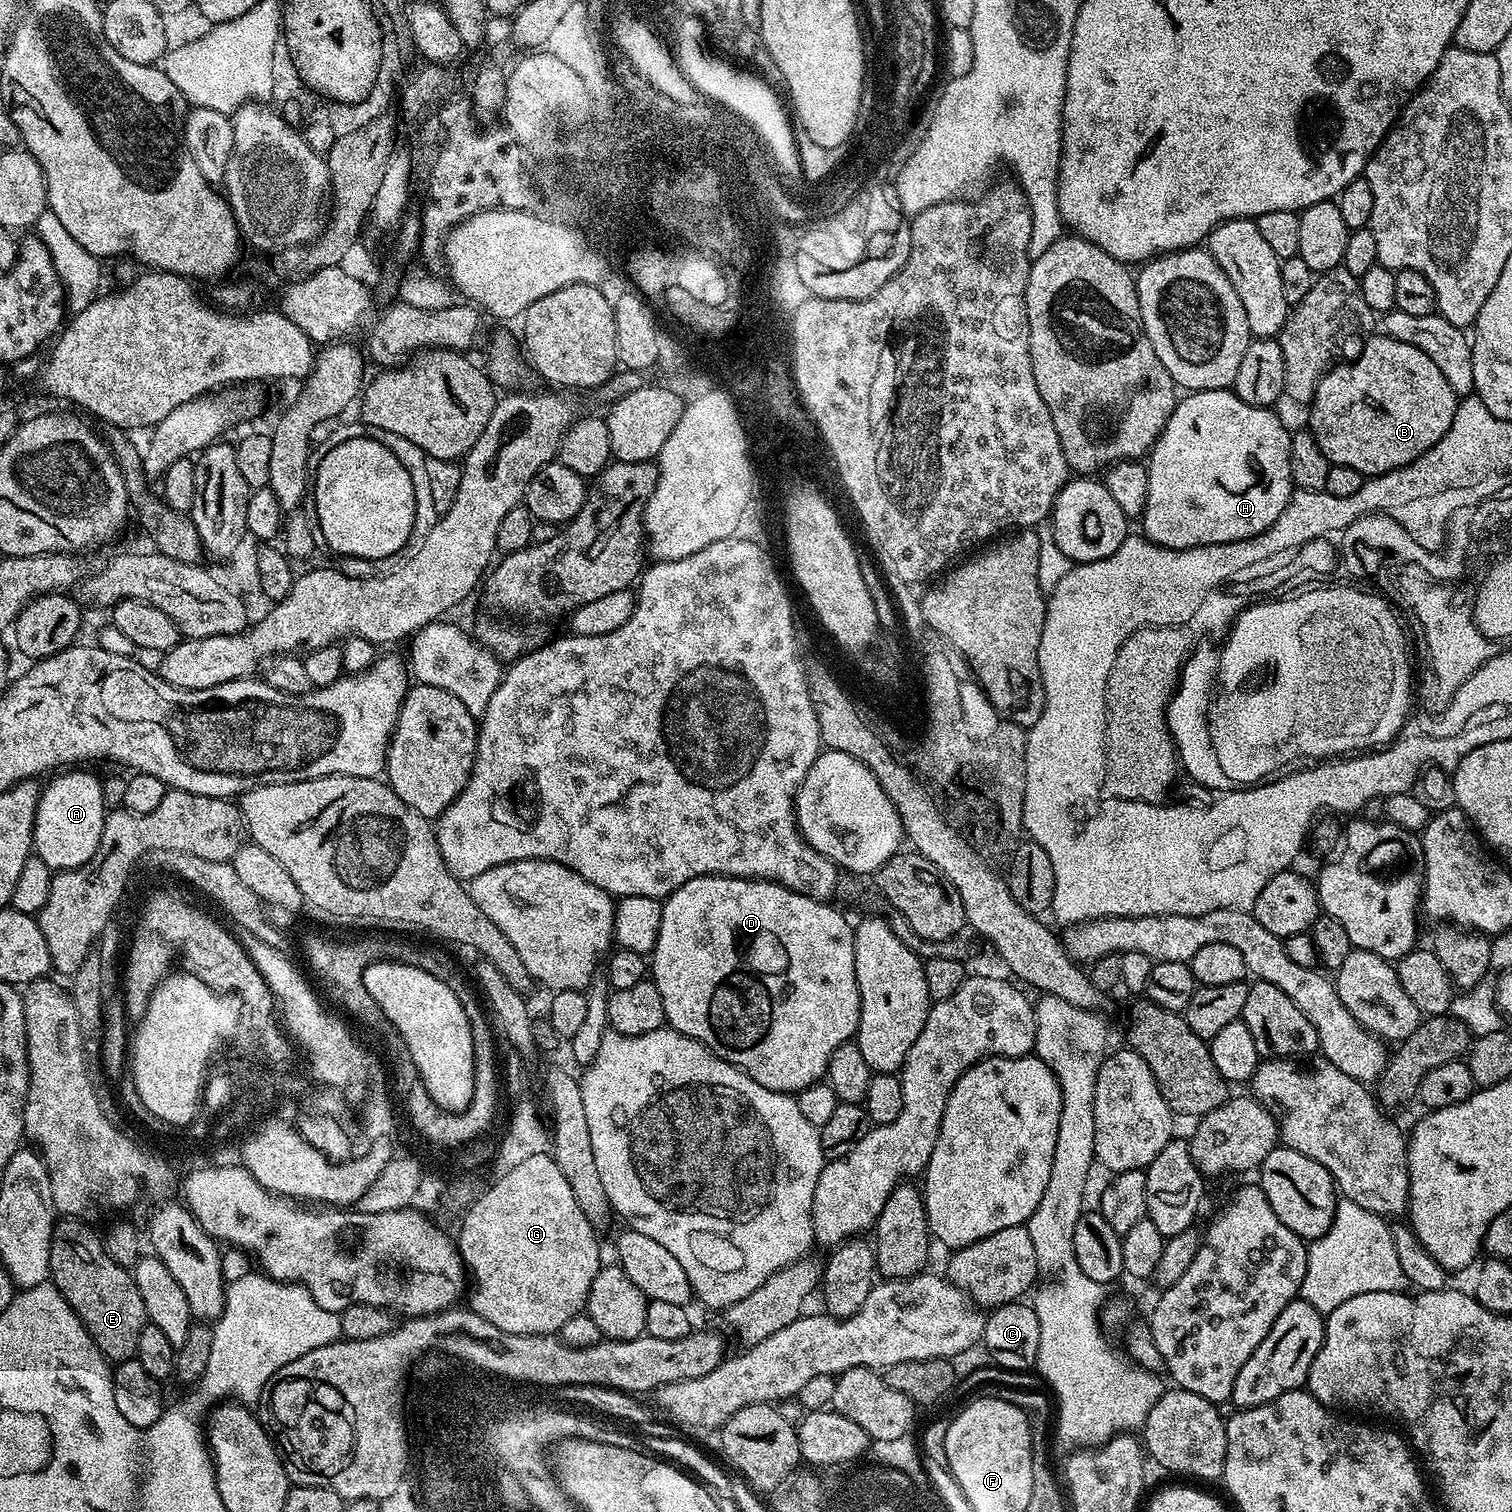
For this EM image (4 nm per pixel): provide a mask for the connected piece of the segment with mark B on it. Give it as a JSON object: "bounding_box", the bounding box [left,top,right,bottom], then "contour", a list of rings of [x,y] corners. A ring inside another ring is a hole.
{"bounding_box":[1310,334,1457,478],"contour":[[[1372,334],[1355,359],[1337,363],[1318,382],[1310,405],[1310,431],[1318,446],[1322,446],[1322,454],[1326,454],[1329,464],[1350,466],[1350,470],[1358,470],[1364,477],[1371,478],[1406,466],[1414,462],[1414,458],[1430,450],[1430,446],[1434,446],[1438,438],[1442,438],[1442,434],[1450,430],[1457,403],[1456,391],[1450,386],[1450,382],[1446,382],[1442,370],[1438,370],[1438,366],[1430,362],[1421,348],[1410,346],[1392,336]]]}

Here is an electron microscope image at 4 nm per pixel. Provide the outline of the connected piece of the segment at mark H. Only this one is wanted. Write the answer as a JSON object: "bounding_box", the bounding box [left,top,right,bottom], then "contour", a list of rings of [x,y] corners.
{"bounding_box":[1142,388,1294,550],"contour":[[[1227,388],[1206,390],[1205,392],[1188,392],[1181,395],[1176,401],[1176,408],[1170,414],[1162,434],[1157,438],[1155,446],[1146,457],[1148,485],[1146,486],[1146,506],[1142,517],[1142,523],[1144,523],[1143,535],[1163,548],[1186,550],[1194,546],[1210,546],[1211,544],[1221,544],[1222,542],[1249,540],[1258,534],[1262,534],[1262,530],[1266,530],[1270,525],[1275,524],[1276,520],[1284,515],[1286,506],[1292,497],[1294,485],[1290,474],[1292,432],[1274,413],[1275,411],[1272,408],[1259,408],[1242,402],[1242,398],[1238,398],[1235,391]]]}

